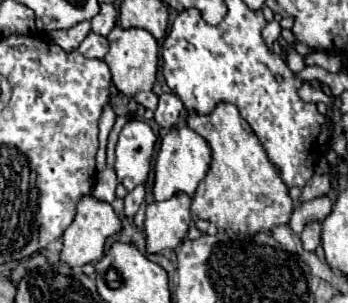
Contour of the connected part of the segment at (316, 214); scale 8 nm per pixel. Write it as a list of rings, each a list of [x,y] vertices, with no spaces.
[[[318,197],[306,205],[300,205],[294,209],[288,225],[294,233],[300,233],[300,229],[308,223],[308,221],[322,221],[328,213],[332,211],[332,201],[328,197]]]

